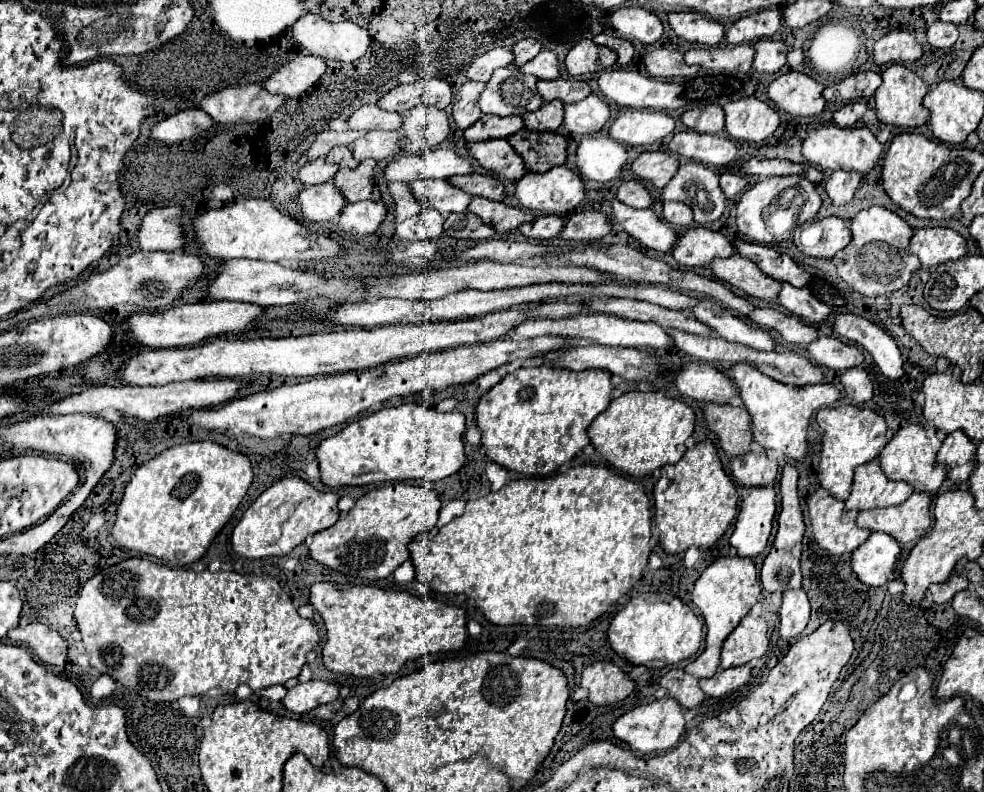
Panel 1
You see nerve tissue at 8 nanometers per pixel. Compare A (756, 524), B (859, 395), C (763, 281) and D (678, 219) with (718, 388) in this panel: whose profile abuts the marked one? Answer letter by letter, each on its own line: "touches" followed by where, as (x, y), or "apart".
A: apart
B: apart
C: apart
D: apart

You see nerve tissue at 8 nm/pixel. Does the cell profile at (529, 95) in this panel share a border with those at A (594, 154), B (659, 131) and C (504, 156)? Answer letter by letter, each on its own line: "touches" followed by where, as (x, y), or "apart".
A: apart
B: apart
C: apart

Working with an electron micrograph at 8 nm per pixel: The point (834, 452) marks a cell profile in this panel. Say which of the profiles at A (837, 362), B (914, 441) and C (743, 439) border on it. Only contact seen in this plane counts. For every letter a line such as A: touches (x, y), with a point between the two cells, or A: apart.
A: apart
B: touches (883, 447)
C: apart

